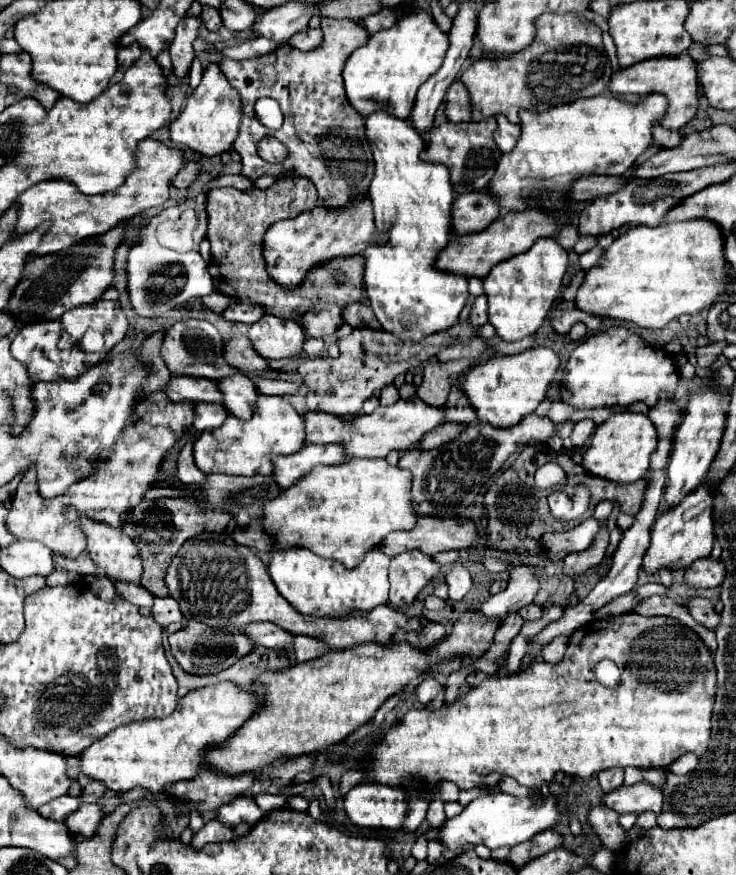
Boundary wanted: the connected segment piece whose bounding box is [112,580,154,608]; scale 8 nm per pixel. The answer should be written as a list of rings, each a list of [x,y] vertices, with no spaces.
[[[112,580],[112,582],[114,582],[114,588],[116,588],[118,596],[128,600],[128,602],[132,602],[134,606],[150,608],[154,604],[154,596],[150,592],[146,592],[142,586],[130,584],[130,582],[122,582],[122,580]]]

